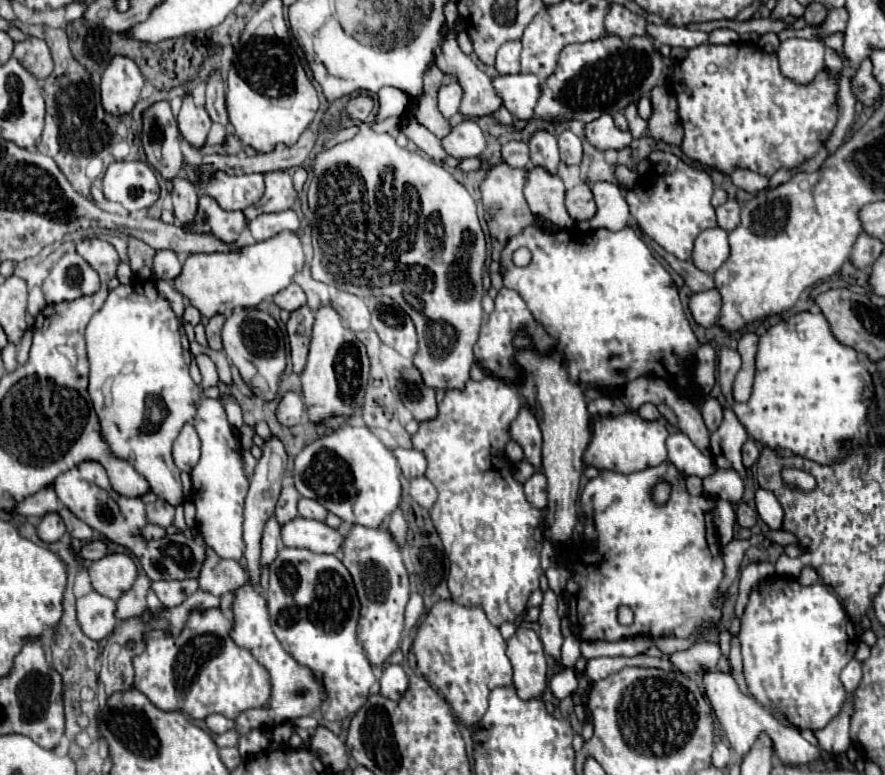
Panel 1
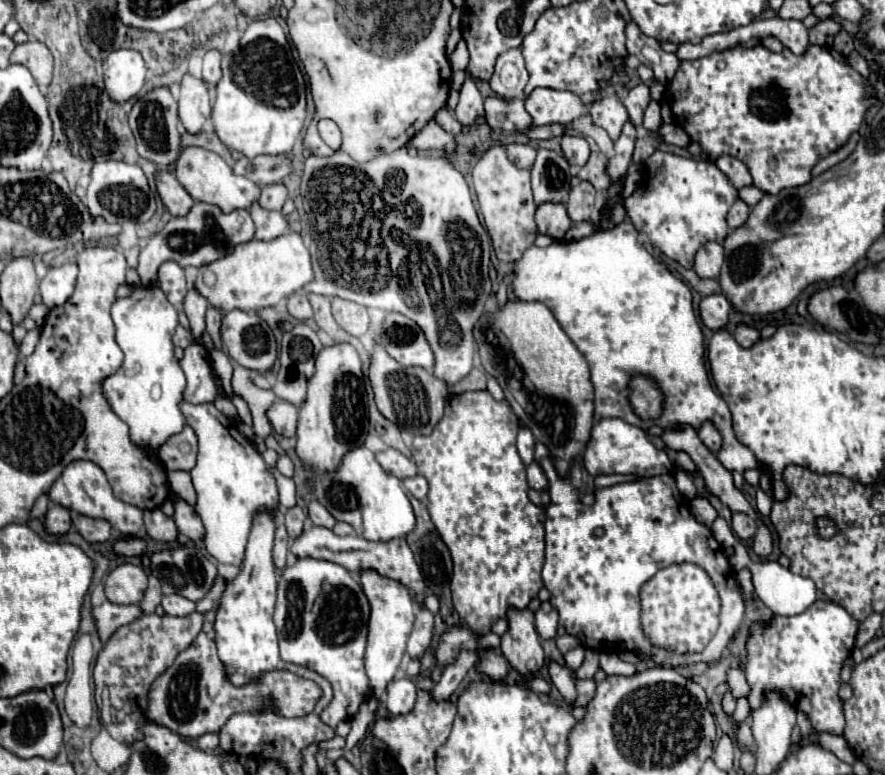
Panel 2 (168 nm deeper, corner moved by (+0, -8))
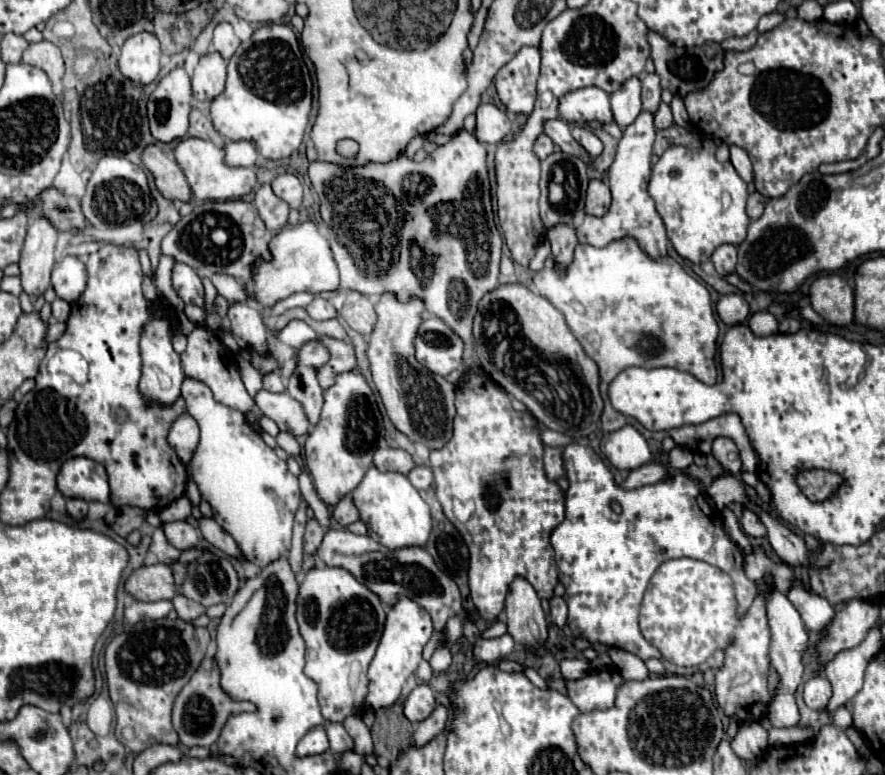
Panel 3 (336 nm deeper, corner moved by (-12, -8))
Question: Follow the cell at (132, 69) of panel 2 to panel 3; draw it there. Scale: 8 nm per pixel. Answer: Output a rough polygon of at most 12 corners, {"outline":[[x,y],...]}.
{"outline":[[149,32],[121,46],[119,68],[135,86],[159,74],[159,40]]}

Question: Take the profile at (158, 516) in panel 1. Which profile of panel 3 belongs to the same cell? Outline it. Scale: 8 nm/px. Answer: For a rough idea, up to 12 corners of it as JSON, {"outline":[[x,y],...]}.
{"outline":[[185,522],[161,526],[169,544],[189,550],[197,544],[197,530]]}

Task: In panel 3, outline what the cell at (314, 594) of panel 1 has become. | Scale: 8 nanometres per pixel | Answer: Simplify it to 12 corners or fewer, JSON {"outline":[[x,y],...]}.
{"outline":[[343,568],[297,594],[305,674],[329,722],[367,708],[385,626],[379,596]]}

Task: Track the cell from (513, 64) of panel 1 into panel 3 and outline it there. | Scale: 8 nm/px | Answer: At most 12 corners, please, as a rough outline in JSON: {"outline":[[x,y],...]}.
{"outline":[[521,48],[495,76],[501,102],[531,114],[539,50]]}

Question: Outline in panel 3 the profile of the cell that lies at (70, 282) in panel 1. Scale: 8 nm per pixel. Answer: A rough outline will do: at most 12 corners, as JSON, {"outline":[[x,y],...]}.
{"outline":[[75,256],[53,268],[51,284],[61,300],[75,302],[87,284]]}

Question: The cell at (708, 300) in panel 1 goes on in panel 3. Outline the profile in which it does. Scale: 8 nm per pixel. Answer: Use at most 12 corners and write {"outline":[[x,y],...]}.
{"outline":[[739,294],[717,302],[721,322],[741,324],[749,316],[749,304]]}

